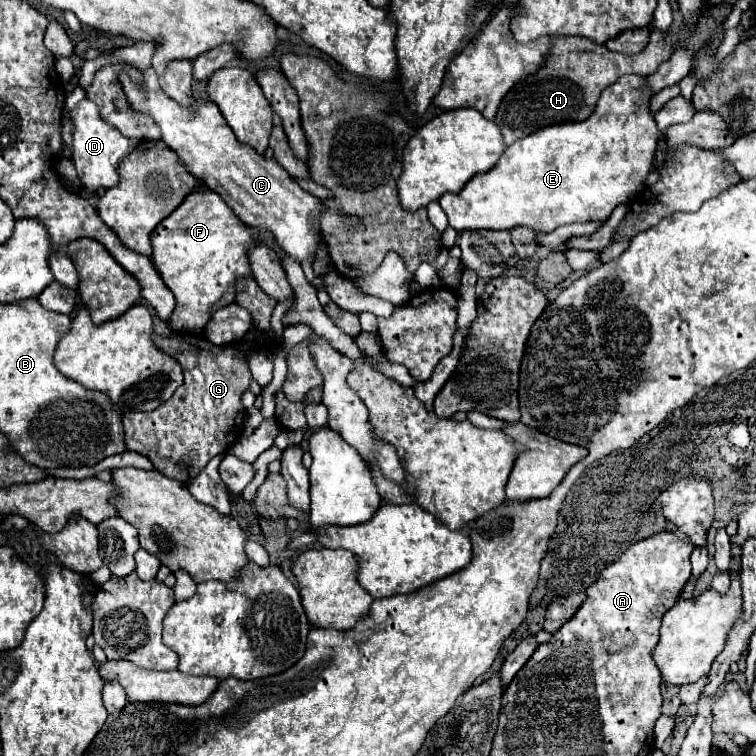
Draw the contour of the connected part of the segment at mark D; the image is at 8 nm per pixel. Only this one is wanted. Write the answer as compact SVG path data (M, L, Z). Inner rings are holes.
M83 99L69 115L73 117L73 123L75 123L73 163L75 163L75 169L79 173L81 183L91 191L95 191L99 187L109 189L109 187L117 185L119 183L119 173L117 173L119 163L125 155L129 155L129 151L133 151L133 147L139 141L121 135L113 125L105 123L103 117L101 117L99 107L89 99Z

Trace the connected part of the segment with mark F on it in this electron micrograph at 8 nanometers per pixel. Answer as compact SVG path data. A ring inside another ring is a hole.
M199 187L157 225L151 235L153 265L177 299L177 311L169 321L173 331L201 333L213 313L237 297L237 281L251 275L249 251L257 245L251 229L219 199L199 199Z

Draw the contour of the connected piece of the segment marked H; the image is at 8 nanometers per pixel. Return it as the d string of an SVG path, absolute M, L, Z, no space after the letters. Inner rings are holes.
M653 35L649 45L637 55L609 51L605 45L597 45L585 37L553 37L545 67L541 67L533 77L517 83L499 105L495 121L501 127L505 143L511 145L513 141L537 131L537 127L587 119L595 109L603 89L629 73L651 75L663 61L673 55L673 51L673 39L663 35Z

